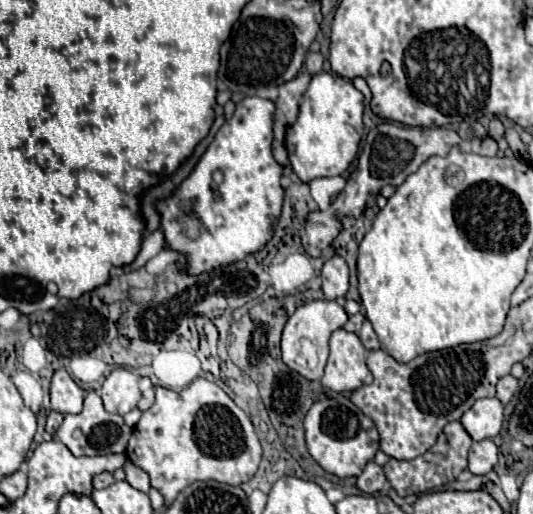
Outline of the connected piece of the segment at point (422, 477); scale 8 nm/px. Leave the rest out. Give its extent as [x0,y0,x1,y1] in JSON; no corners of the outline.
[384,422,472,498]

